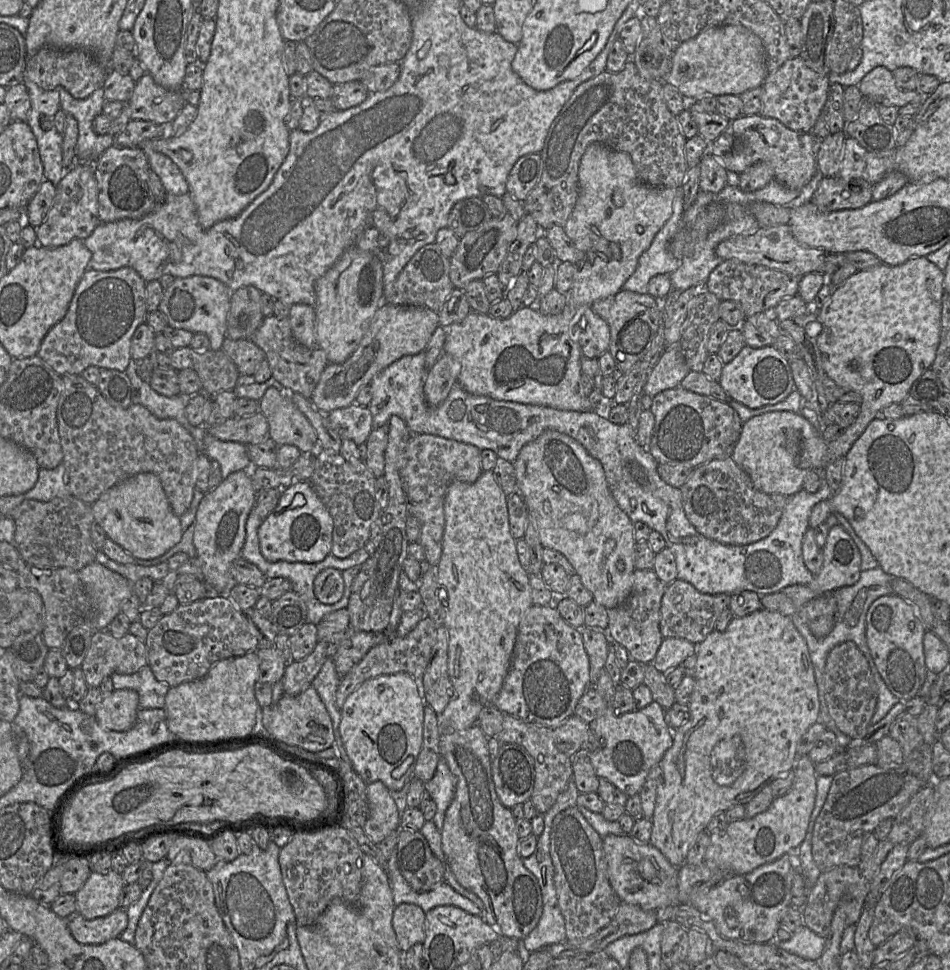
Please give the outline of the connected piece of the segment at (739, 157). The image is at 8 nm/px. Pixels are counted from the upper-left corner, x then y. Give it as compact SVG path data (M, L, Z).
M741 115L730 121L720 136L710 143L709 151L726 168L738 174L757 162L766 162L773 170L773 179L789 189L801 189L817 172L817 139L808 132L791 130L775 118Z

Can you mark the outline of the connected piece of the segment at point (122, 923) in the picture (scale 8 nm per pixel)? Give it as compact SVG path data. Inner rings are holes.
M117 909L105 917L86 920L73 915L68 920L69 931L76 942L82 945L101 945L119 938L128 925L127 909Z

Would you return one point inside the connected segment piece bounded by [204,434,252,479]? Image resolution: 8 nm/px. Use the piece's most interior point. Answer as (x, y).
(232, 456)

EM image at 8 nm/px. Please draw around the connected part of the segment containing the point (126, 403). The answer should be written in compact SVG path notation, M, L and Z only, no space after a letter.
M104 369L96 384L106 401L117 408L128 408L132 404L132 385L125 372Z

